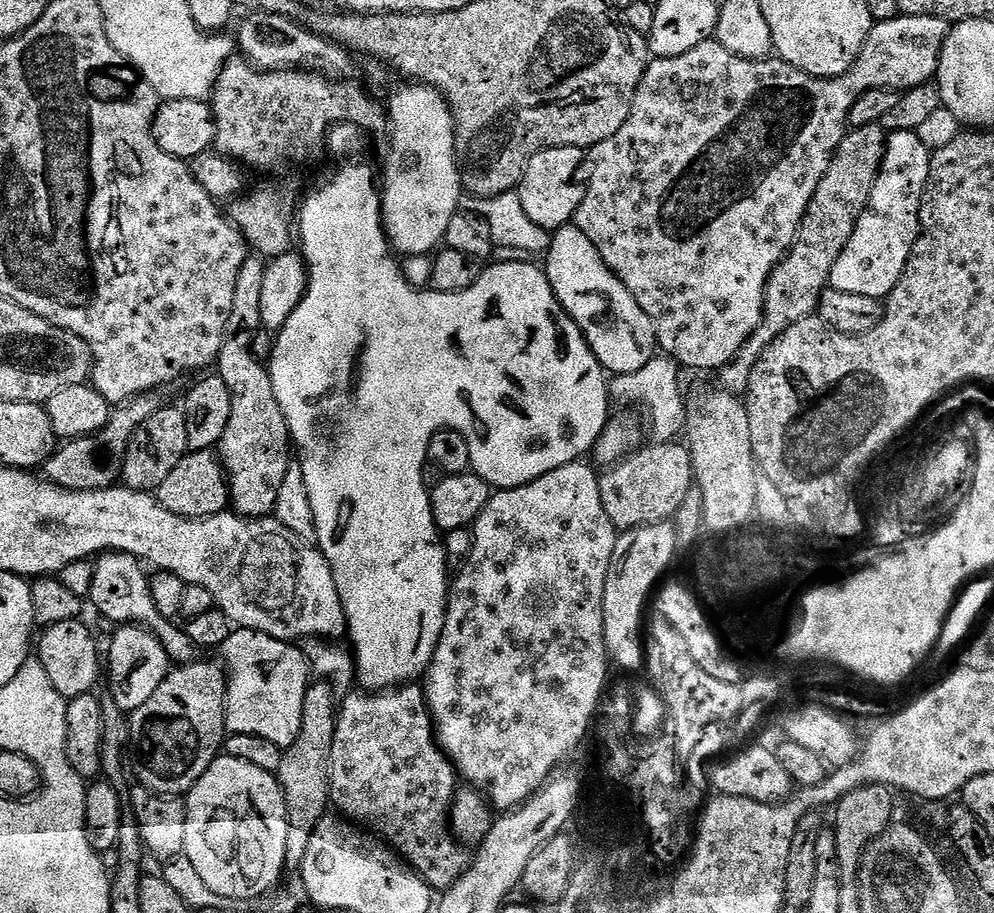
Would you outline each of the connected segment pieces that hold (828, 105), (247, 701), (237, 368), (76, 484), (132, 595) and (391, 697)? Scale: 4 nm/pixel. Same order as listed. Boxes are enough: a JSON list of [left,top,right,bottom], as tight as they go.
[[574,14,949,370],[222,628,310,748],[218,254,290,518],[43,394,162,492],[89,552,194,665],[328,682,469,890]]

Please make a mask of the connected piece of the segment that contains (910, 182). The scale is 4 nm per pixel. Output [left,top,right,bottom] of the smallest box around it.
[828,131,932,301]

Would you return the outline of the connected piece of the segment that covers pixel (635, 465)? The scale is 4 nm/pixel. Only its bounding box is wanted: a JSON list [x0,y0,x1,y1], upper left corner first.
[599,442,694,530]

